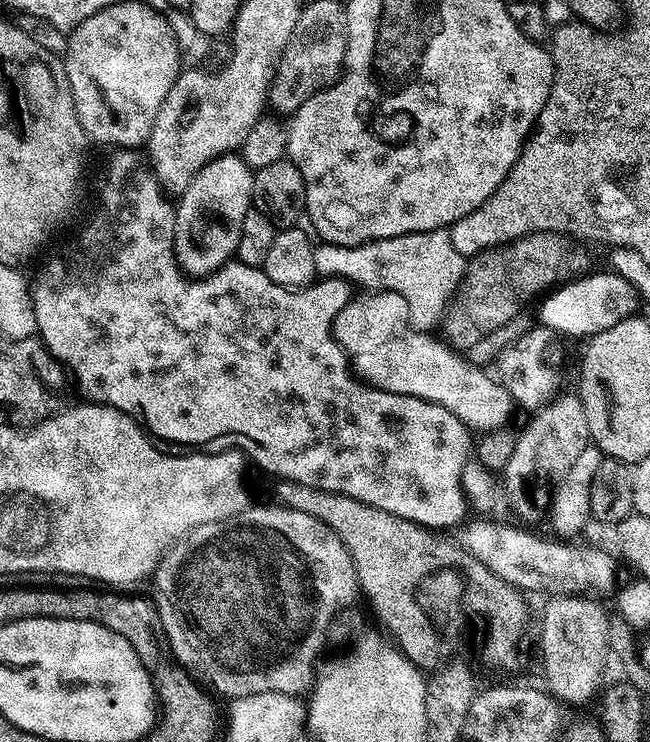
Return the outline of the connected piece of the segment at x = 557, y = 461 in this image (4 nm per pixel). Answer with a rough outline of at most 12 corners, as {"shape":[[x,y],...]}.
{"shape":[[556,394],[519,429],[502,483],[536,520],[550,484],[590,446],[579,395]]}

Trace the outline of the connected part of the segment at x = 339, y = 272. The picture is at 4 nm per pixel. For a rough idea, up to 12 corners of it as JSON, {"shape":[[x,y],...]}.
{"shape":[[448,228],[322,242],[314,264],[441,327],[466,275]]}

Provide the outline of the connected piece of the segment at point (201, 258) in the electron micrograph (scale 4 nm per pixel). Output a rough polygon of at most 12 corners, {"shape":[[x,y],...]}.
{"shape":[[242,155],[194,174],[175,205],[174,250],[187,275],[235,257],[254,208]]}

